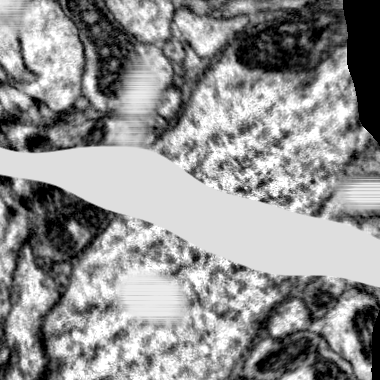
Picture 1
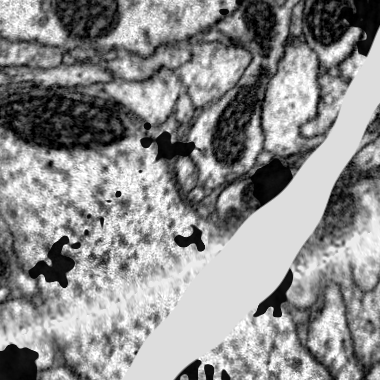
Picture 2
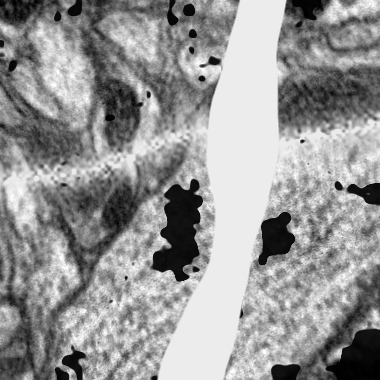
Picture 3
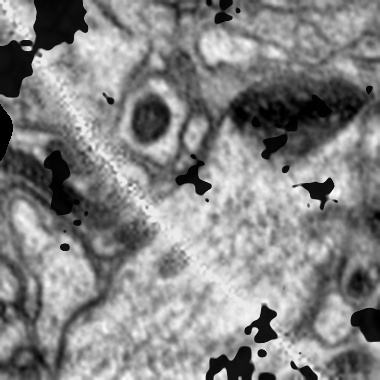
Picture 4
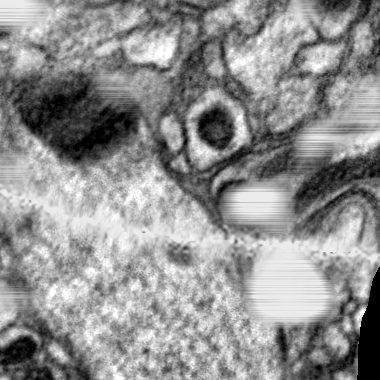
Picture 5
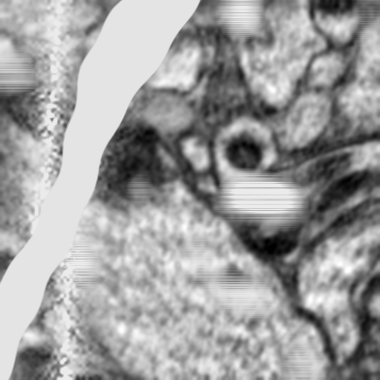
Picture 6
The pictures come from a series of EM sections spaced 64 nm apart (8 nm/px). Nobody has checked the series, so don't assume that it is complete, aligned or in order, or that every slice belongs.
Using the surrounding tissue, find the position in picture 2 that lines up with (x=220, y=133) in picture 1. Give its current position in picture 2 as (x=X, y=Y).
(x=136, y=198)

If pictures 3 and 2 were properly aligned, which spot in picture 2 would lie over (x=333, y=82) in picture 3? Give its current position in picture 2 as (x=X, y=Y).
(x=57, y=96)

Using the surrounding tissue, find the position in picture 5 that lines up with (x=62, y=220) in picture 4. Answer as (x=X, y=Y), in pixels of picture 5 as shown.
(x=310, y=224)

